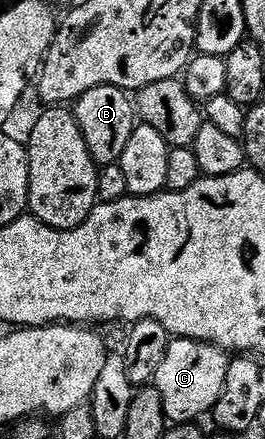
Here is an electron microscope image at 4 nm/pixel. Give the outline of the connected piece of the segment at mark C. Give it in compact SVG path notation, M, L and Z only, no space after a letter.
M188 337L174 338L153 382L154 388L161 391L168 422L195 421L203 416L206 418L222 397L228 364L228 350L218 345L208 341L194 341Z

